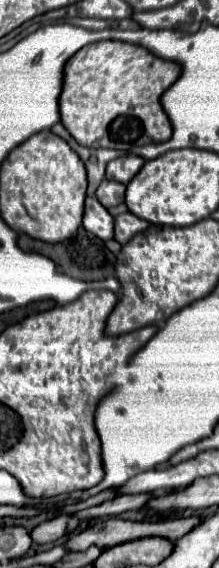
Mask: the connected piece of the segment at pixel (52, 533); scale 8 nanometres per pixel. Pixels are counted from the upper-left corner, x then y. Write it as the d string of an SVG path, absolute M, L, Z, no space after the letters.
M70 514L56 516L56 518L52 518L52 520L46 520L46 522L38 524L38 526L32 530L32 542L34 542L34 544L56 542L58 538L74 532L78 524L80 524L80 520L78 520L78 518L72 518Z

